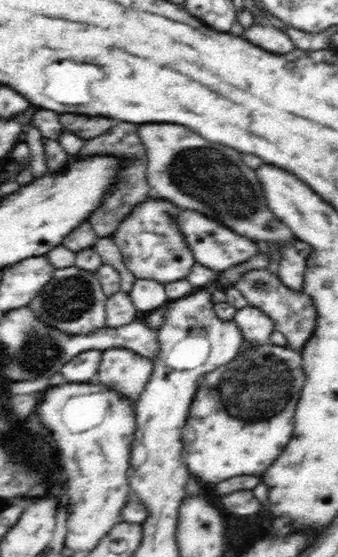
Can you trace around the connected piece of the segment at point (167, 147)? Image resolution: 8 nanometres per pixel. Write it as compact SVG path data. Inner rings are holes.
M144 124L144 126L140 126L140 138L146 146L147 184L150 186L153 196L168 200L182 209L195 210L212 220L220 220L220 224L232 228L238 234L253 241L274 242L281 254L277 276L287 288L295 292L303 292L307 260L304 256L300 256L294 248L296 238L292 229L272 216L272 210L268 208L266 198L264 198L264 188L260 186L256 172L242 162L242 156L238 150L232 150L232 148L220 146L220 144L212 144L212 142L200 138L198 134L194 134L192 130L184 130L184 126L176 126L176 124Z

